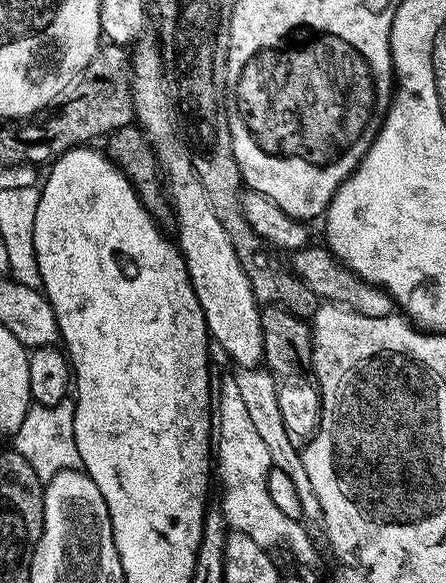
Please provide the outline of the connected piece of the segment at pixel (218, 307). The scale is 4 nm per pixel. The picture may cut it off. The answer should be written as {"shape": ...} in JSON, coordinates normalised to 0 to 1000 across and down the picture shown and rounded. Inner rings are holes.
{"shape":[[[316,65],[305,70],[291,89],[291,129],[296,132],[296,189],[303,211],[332,235],[350,261],[350,278],[363,297],[363,314],[386,345],[392,396],[404,396],[399,424],[422,458],[422,480],[430,485],[435,504],[453,525],[453,539],[462,545],[469,578],[525,617],[538,631],[572,631],[592,616],[592,580],[583,557],[585,523],[570,511],[570,497],[561,491],[561,477],[543,463],[543,449],[534,449],[534,436],[498,388],[489,381],[489,367],[480,367],[475,348],[457,334],[457,321],[430,283],[419,252],[401,232],[390,211],[390,185],[381,177],[377,154],[368,141],[368,106],[359,101],[359,84],[348,67]]]}

